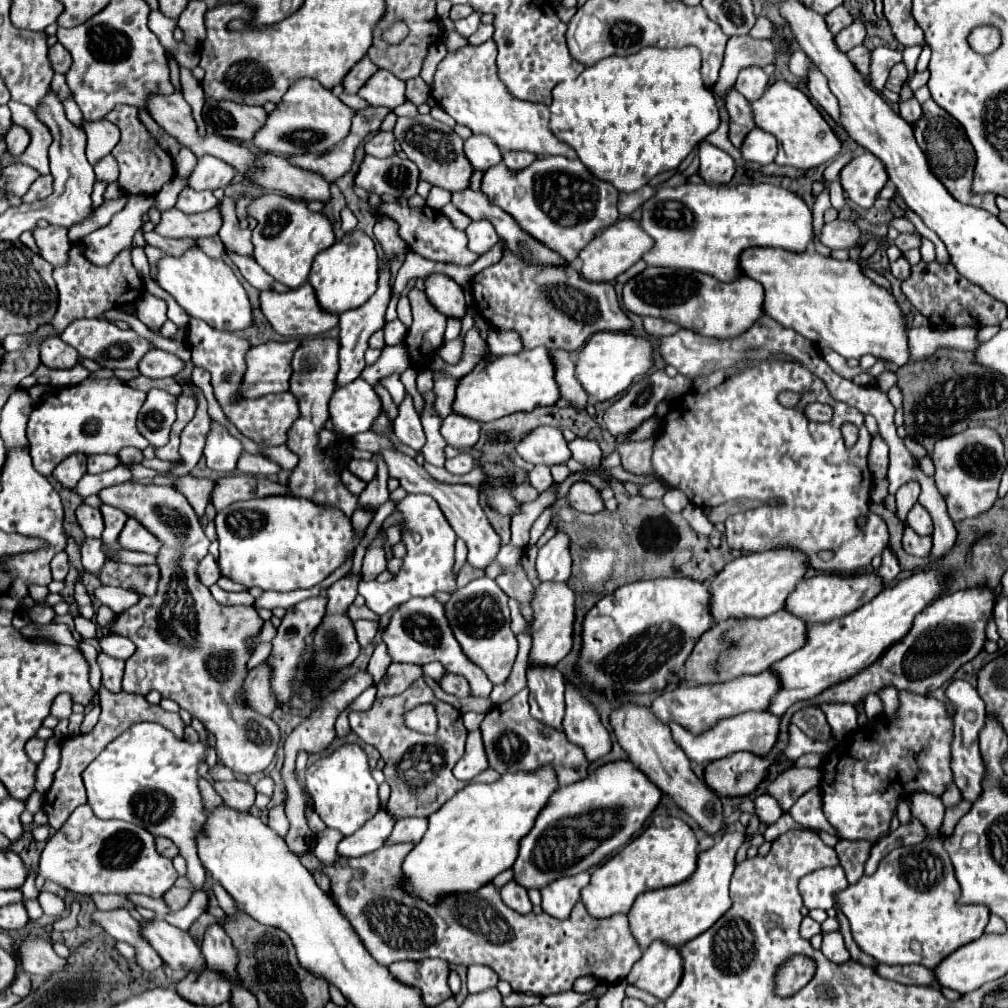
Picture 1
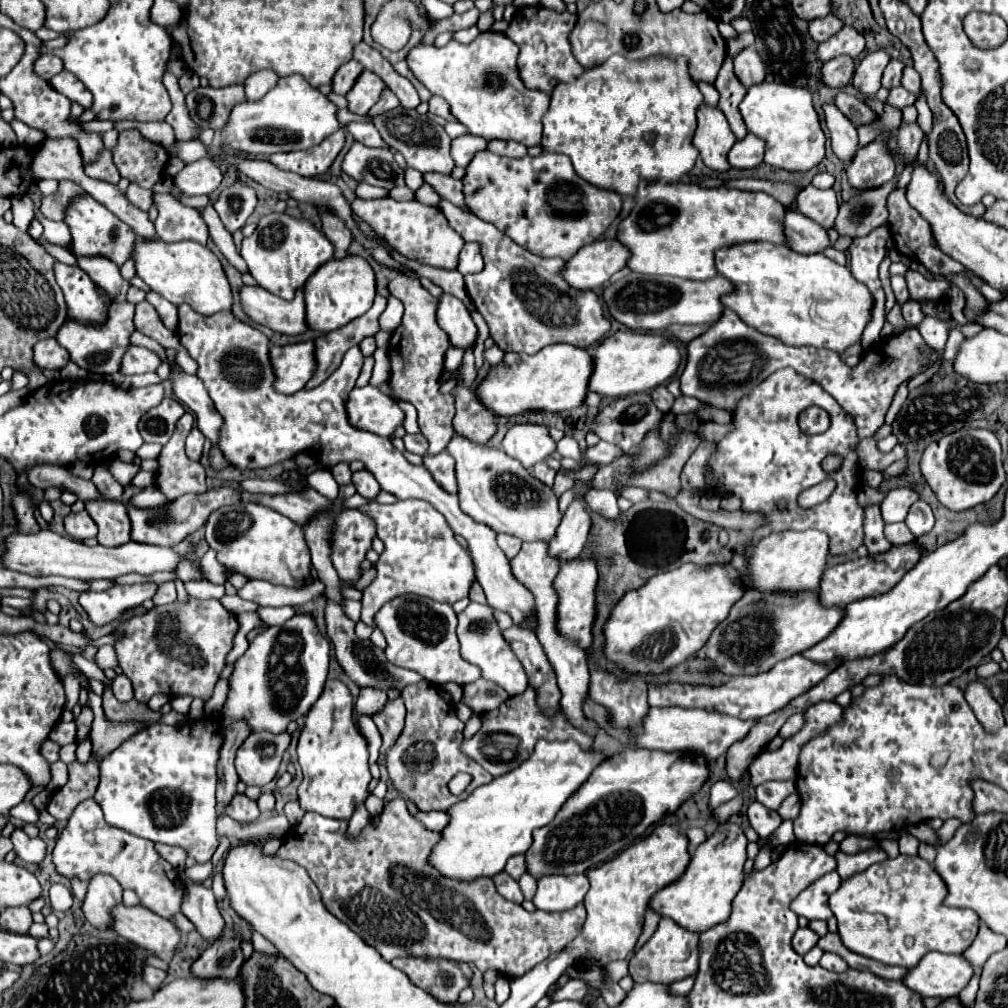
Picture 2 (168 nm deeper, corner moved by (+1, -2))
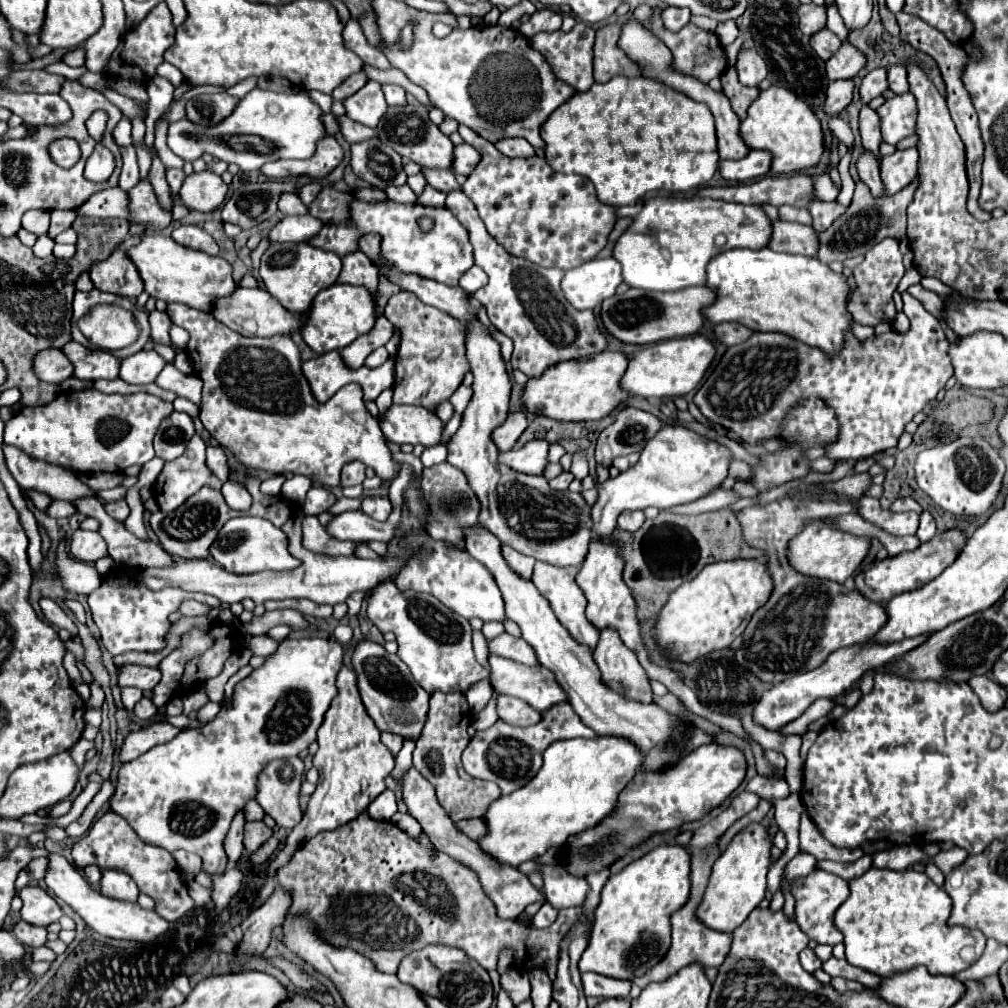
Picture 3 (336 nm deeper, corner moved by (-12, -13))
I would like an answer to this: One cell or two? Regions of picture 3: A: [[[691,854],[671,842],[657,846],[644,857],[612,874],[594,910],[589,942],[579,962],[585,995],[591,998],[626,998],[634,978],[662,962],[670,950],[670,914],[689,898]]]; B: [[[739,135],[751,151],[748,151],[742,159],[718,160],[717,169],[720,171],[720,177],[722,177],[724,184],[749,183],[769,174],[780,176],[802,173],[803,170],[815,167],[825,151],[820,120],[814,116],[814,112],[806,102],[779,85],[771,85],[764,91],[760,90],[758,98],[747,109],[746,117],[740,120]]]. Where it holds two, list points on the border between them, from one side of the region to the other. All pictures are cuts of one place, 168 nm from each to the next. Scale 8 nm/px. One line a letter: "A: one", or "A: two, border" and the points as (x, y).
A: two, border (581, 973), (591, 970), (605, 976), (624, 979), (631, 983)
B: two, border (751, 150), (763, 149), (771, 155), (770, 173)

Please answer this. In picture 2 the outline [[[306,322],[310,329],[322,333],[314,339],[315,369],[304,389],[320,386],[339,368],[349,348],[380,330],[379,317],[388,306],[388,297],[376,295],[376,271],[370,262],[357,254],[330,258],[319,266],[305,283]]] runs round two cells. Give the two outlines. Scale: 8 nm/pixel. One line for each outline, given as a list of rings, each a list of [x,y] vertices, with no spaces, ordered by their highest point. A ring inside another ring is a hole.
[[[357,254],[330,258],[319,266],[305,283],[306,322],[317,333],[341,329],[371,308],[376,296],[376,271],[370,262]]]
[[[376,295],[373,305],[363,316],[355,318],[341,329],[315,337],[315,369],[304,389],[313,390],[323,384],[339,368],[349,348],[359,345],[365,337],[373,337],[380,330],[379,317],[387,306],[388,297]]]

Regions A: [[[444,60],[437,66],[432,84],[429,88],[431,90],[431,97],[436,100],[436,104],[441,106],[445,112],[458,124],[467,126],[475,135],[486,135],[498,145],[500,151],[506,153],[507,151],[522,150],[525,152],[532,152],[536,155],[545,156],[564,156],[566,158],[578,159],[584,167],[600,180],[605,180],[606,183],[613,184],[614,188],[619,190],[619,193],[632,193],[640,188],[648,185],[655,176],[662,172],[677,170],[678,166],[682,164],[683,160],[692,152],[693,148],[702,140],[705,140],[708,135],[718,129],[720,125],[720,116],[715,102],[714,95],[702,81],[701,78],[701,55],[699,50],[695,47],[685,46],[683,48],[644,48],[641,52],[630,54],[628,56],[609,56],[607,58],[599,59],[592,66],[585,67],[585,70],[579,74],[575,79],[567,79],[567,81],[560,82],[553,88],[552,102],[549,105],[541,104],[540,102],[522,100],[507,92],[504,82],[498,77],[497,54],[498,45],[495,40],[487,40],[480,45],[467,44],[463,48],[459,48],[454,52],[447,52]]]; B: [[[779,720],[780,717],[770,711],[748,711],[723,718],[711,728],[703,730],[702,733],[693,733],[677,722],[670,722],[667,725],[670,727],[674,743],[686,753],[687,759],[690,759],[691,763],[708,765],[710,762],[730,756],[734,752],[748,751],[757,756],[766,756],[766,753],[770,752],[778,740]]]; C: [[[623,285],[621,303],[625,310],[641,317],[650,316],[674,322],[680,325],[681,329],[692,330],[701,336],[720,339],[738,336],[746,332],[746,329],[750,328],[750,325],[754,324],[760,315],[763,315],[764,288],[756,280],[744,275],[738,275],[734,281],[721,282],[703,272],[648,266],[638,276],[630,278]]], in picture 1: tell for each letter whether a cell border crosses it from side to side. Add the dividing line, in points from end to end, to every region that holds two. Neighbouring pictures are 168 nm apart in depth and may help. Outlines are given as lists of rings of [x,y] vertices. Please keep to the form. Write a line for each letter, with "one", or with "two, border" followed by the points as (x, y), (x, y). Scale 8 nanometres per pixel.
A: two, border (549, 105), (547, 128), (556, 138), (567, 143), (573, 149), (577, 158)
B: one
C: one

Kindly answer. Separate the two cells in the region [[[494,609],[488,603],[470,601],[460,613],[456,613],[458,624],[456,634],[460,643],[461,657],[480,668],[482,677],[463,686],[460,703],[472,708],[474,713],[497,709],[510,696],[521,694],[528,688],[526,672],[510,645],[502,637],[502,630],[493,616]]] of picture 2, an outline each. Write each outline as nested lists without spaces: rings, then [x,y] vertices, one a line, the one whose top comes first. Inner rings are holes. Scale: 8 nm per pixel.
[[[470,601],[460,613],[456,613],[458,624],[456,634],[460,643],[461,657],[480,668],[482,678],[501,686],[507,694],[515,696],[528,688],[526,672],[510,645],[502,637],[502,630],[493,616],[494,609],[488,603]]]
[[[482,677],[475,682],[465,684],[462,693],[460,703],[469,706],[479,715],[485,711],[497,709],[509,698],[509,694],[501,686]]]

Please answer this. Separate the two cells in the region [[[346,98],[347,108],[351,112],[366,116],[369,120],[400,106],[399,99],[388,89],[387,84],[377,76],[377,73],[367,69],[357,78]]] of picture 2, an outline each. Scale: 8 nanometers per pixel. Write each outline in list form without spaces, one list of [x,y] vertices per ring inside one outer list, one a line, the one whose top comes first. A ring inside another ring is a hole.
[[[365,69],[361,76],[357,78],[353,88],[346,94],[347,108],[355,114],[366,116],[369,109],[379,102],[381,95],[387,89],[387,84],[377,76],[377,73]]]
[[[385,90],[384,94],[381,95],[381,99],[377,104],[369,109],[369,113],[366,114],[367,119],[371,120],[375,118],[378,114],[383,114],[384,112],[389,112],[397,106],[400,106],[399,99],[393,94],[392,90]]]

